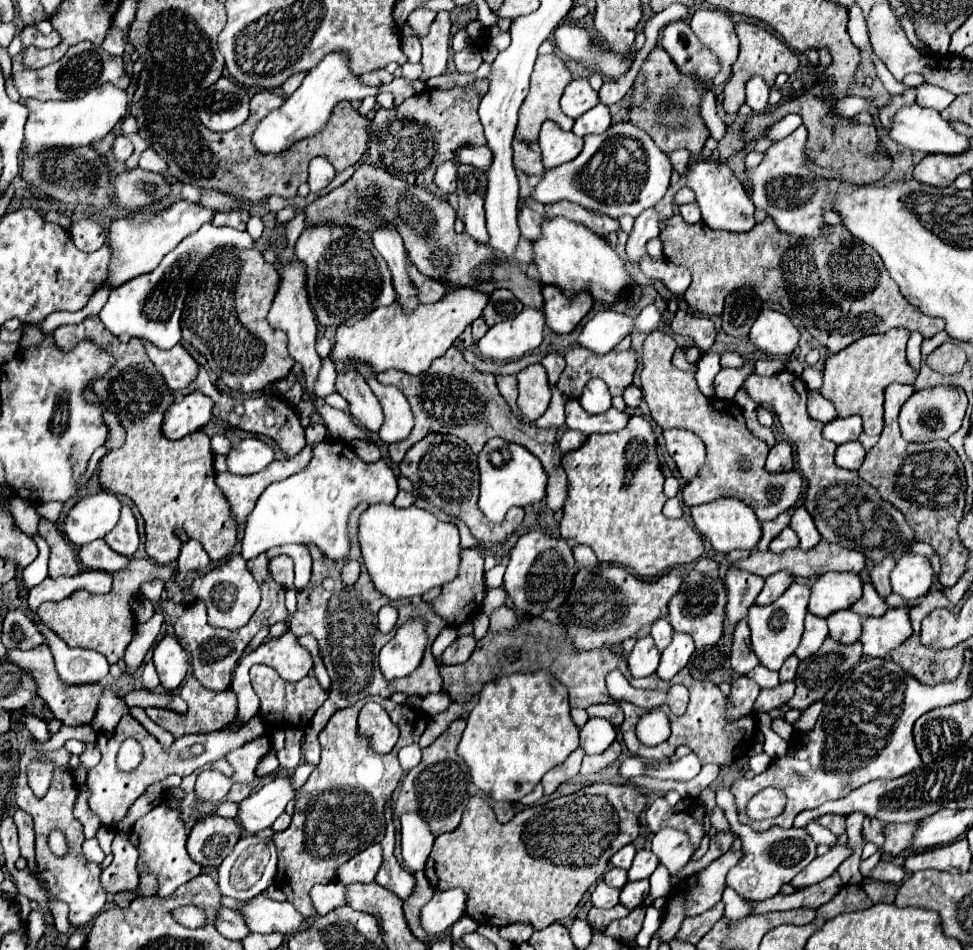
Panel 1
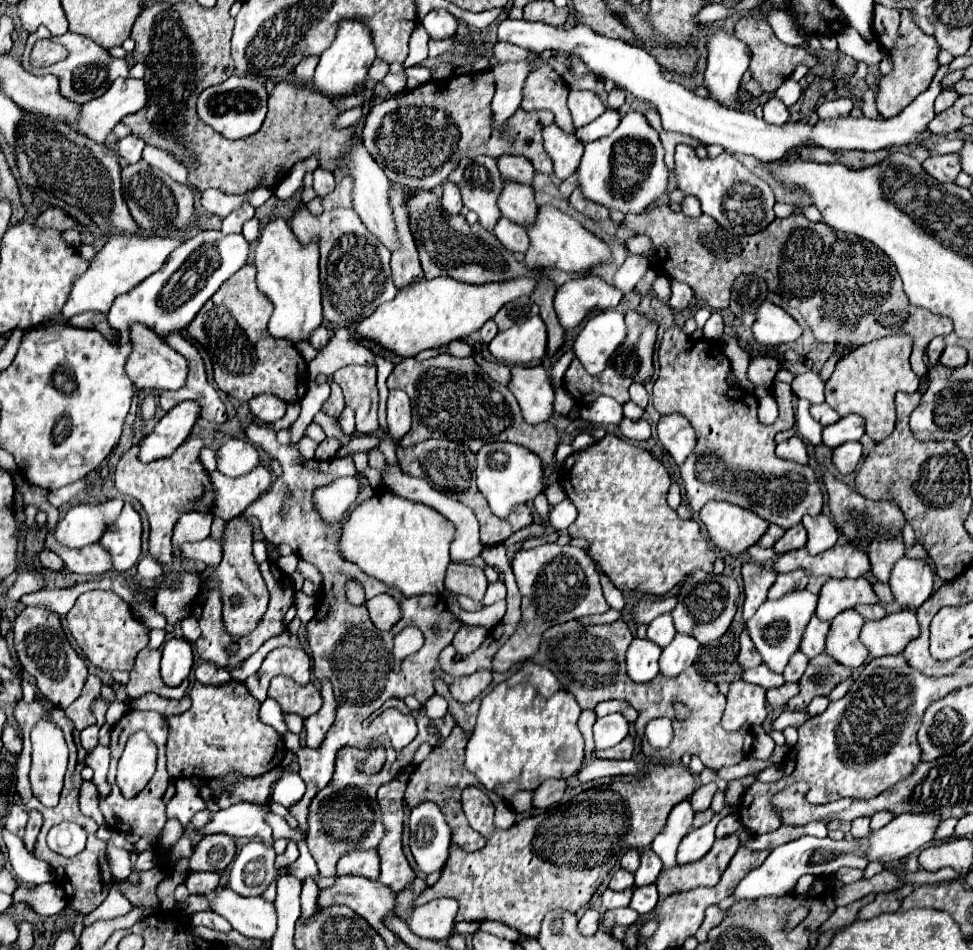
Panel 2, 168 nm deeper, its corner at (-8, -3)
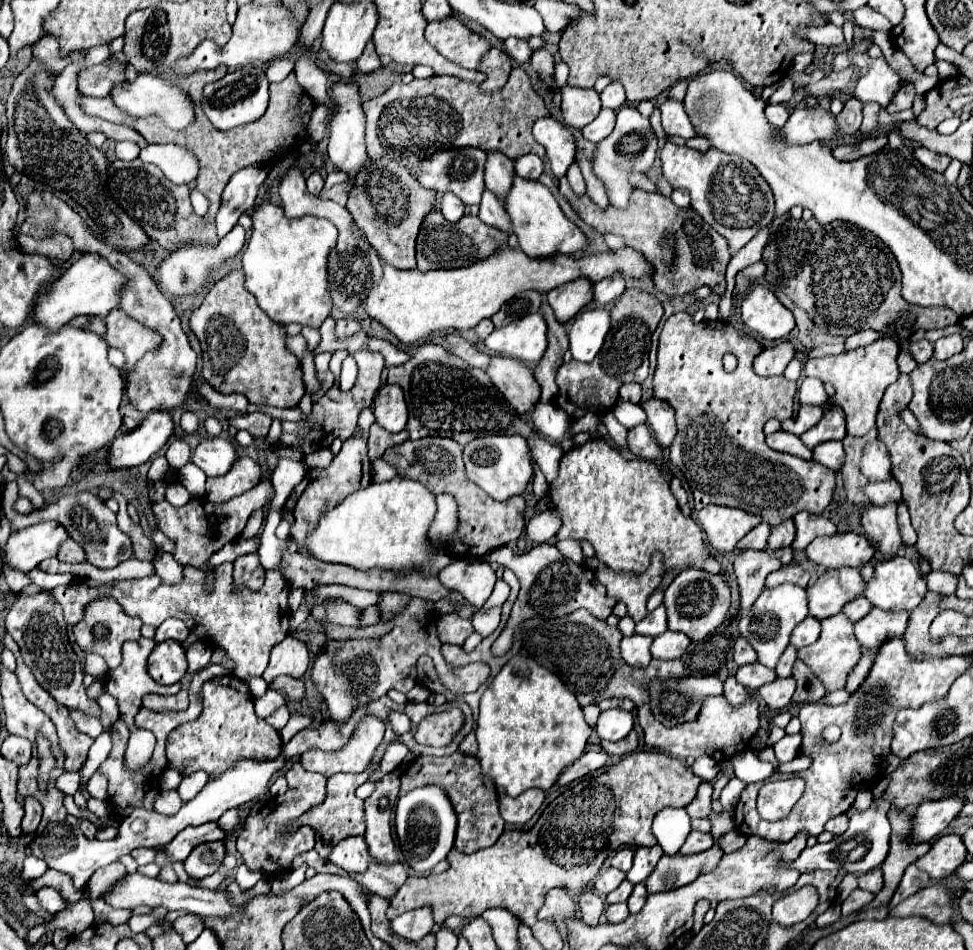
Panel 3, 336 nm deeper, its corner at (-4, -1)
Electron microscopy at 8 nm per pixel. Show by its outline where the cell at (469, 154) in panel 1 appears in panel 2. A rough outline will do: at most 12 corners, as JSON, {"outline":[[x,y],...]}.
{"outline":[[522,156],[498,158],[502,180],[530,184],[534,168]]}

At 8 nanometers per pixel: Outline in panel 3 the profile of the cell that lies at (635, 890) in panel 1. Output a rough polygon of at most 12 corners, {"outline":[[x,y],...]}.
{"outline":[[636,884],[630,894],[628,908],[630,914],[640,912],[646,898],[646,886]]}

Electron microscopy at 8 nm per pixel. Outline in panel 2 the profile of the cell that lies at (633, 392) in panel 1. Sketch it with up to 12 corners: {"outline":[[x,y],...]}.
{"outline":[[642,384],[630,386],[630,400],[640,408],[648,404],[648,392]]}

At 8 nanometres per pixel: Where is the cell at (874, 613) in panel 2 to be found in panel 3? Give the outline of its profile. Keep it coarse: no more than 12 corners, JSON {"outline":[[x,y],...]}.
{"outline":[[864,596],[844,604],[842,612],[850,622],[858,622],[870,610]]}

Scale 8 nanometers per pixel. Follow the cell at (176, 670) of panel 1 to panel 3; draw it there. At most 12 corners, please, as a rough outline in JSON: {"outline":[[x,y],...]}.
{"outline":[[180,642],[156,644],[148,672],[160,684],[176,684],[186,674]]}

